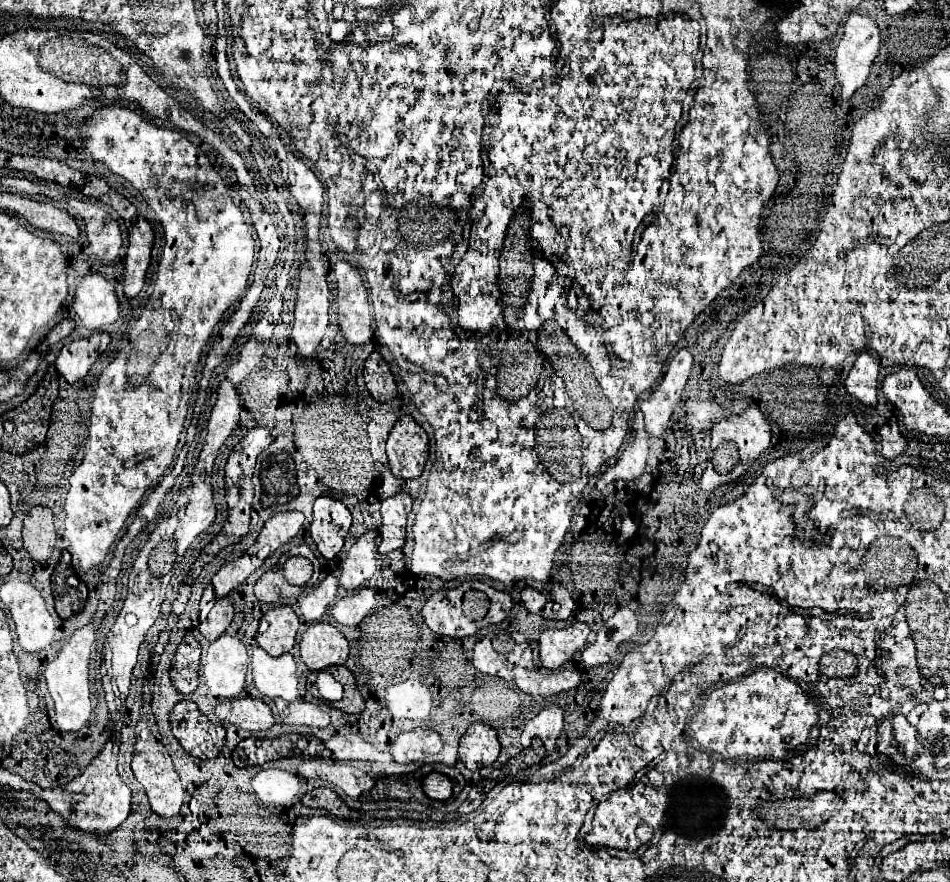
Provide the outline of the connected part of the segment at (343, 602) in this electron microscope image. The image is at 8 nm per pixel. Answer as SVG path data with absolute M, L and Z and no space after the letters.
M373 588L357 590L353 596L347 596L347 598L341 598L339 602L335 602L331 608L331 616L337 624L355 626L367 616L367 612L375 610L375 604L381 602L383 596L385 596L385 590L381 590L381 592L377 592Z

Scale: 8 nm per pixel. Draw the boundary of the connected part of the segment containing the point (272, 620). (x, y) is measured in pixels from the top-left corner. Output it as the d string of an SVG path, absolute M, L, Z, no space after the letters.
M291 606L271 608L261 616L257 642L269 656L285 654L293 648L297 628L299 620Z

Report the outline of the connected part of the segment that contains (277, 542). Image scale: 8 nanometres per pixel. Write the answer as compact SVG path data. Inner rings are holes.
M283 512L283 514L271 516L257 538L257 546L267 544L271 550L277 550L279 546L287 544L291 538L299 534L303 522L305 522L305 516L299 512Z

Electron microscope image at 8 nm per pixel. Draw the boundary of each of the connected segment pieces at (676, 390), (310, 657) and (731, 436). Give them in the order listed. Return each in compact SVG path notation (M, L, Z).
M681 348L669 364L665 378L659 388L641 404L645 416L645 430L651 436L659 436L667 430L667 422L681 398L681 392L687 384L689 372L693 366L693 356L687 348Z
M311 624L301 636L301 658L309 670L323 670L327 666L345 664L349 656L347 638L331 624Z
M747 408L747 410L745 410L743 414L739 414L739 416L731 416L731 418L727 418L727 420L721 420L719 424L715 424L715 426L711 428L710 448L713 451L713 456L715 456L715 452L717 452L719 448L733 444L733 446L737 448L737 452L739 452L739 462L737 462L735 468L733 468L729 474L725 474L725 476L717 474L713 469L713 464L711 464L711 468L707 468L705 474L703 474L701 480L699 480L700 488L705 491L712 491L713 488L718 488L723 484L735 482L739 476L743 476L743 474L749 470L749 466L759 458L759 454L769 446L769 442L771 442L769 422L765 420L765 416L763 416L757 408Z

